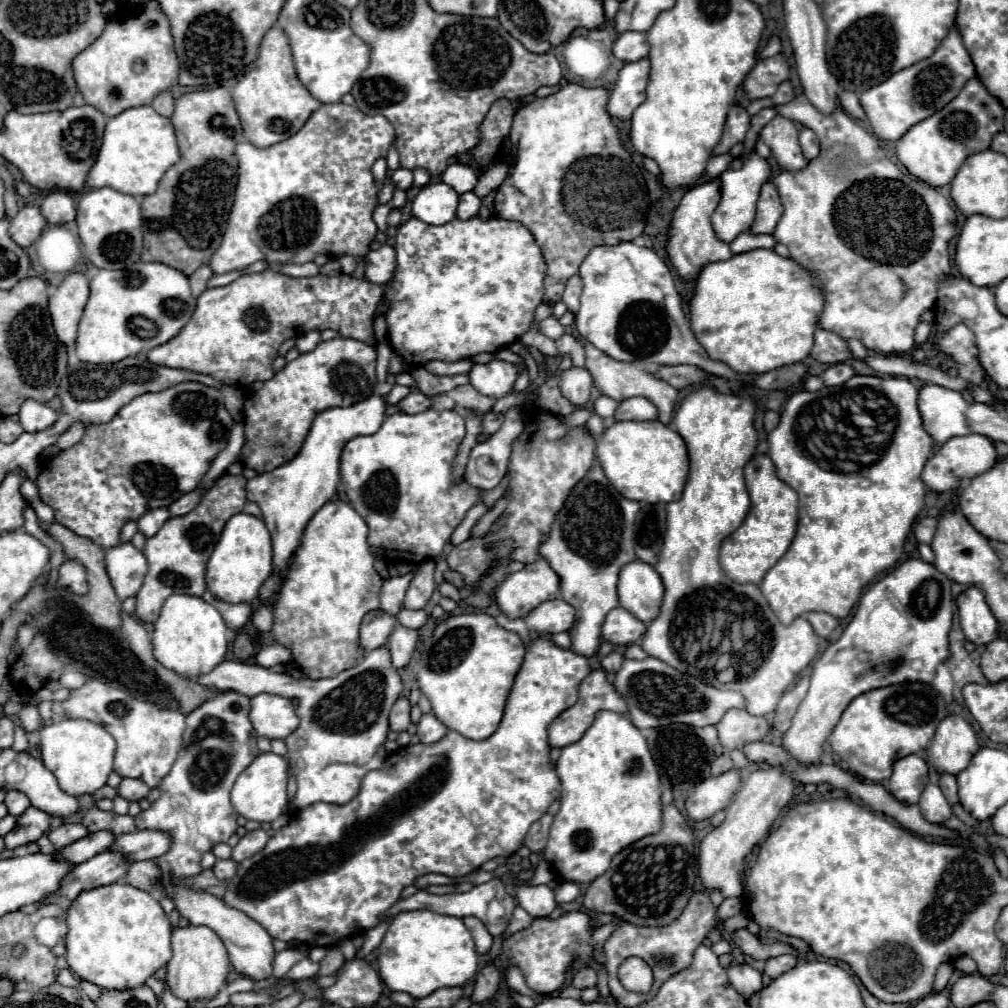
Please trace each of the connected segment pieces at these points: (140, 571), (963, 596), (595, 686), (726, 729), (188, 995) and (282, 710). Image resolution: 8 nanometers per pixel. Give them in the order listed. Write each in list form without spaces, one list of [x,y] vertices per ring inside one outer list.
[[[131,542],[117,544],[105,552],[107,574],[121,600],[135,596],[147,574],[147,560]]]
[[[967,588],[963,590],[957,598],[957,612],[959,612],[959,622],[963,628],[963,634],[967,640],[971,640],[977,646],[985,646],[993,642],[997,636],[997,620],[991,614],[983,594],[977,588]]]
[[[593,670],[579,686],[579,700],[571,708],[561,712],[555,718],[555,722],[549,726],[549,744],[553,748],[563,748],[563,746],[569,746],[569,744],[577,742],[577,738],[581,738],[581,734],[585,734],[585,730],[593,724],[597,712],[601,712],[601,710],[613,710],[613,712],[619,712],[619,714],[629,712],[627,700],[607,680],[607,672],[605,670]]]
[[[729,710],[717,724],[721,746],[727,750],[741,748],[745,742],[763,740],[769,730],[771,726],[763,716],[753,716],[747,710]]]
[[[207,926],[175,928],[173,938],[171,938],[171,948],[173,948],[173,956],[167,964],[169,992],[185,1002],[215,998],[219,994],[221,986],[227,982],[227,976],[231,970],[227,950],[225,950],[221,938]]]
[[[257,694],[251,702],[249,718],[257,734],[269,740],[273,738],[283,740],[299,726],[293,702],[277,694]]]

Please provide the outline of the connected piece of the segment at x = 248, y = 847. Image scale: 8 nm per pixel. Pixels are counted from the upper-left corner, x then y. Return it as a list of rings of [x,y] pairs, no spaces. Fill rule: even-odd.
[[[253,830],[253,832],[247,832],[239,842],[237,842],[237,846],[233,848],[233,854],[231,854],[231,858],[235,860],[235,862],[243,862],[243,860],[247,860],[247,858],[251,858],[253,854],[257,854],[265,844],[267,844],[267,840],[269,840],[269,834],[265,832],[265,830]]]

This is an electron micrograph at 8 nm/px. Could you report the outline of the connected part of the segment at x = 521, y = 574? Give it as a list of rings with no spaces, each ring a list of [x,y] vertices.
[[[539,558],[525,568],[509,574],[497,588],[495,602],[509,618],[519,618],[533,610],[533,606],[559,596],[561,592],[557,572],[545,558]]]

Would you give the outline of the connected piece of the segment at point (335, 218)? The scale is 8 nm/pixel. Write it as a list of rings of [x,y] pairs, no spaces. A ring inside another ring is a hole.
[[[337,102],[321,104],[321,108],[309,116],[295,136],[269,148],[257,148],[251,142],[241,142],[235,148],[235,156],[239,160],[235,202],[223,242],[211,258],[211,270],[215,274],[225,274],[231,270],[243,270],[257,260],[305,264],[317,254],[331,258],[339,258],[341,254],[365,256],[377,234],[377,226],[371,216],[379,204],[379,184],[371,174],[371,166],[379,156],[387,156],[393,136],[395,130],[385,116],[367,116],[357,110],[357,106]]]

